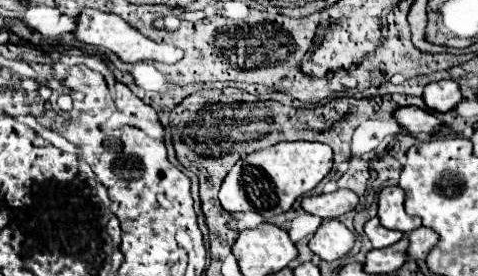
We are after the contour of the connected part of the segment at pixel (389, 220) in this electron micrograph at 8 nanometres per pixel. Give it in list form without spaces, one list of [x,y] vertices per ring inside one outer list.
[[[387,186],[381,190],[379,212],[377,212],[381,226],[399,232],[411,232],[421,226],[421,220],[417,216],[409,216],[405,212],[403,202],[405,202],[405,192],[401,192],[399,186]]]

